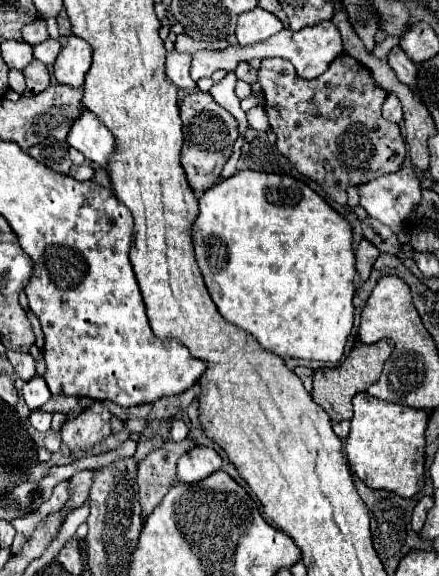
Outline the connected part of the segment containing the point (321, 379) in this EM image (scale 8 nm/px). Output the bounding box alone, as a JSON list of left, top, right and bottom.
[313,341,393,421]

